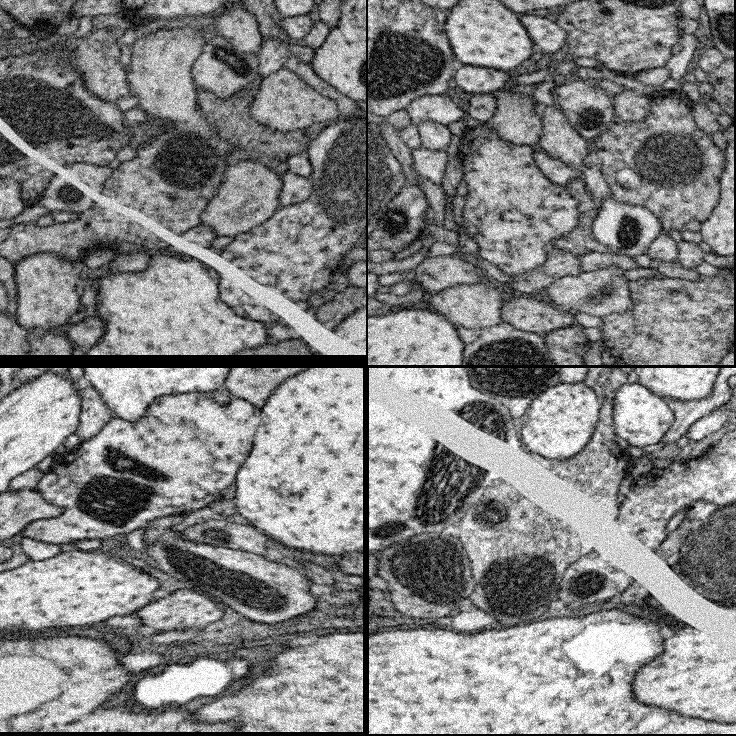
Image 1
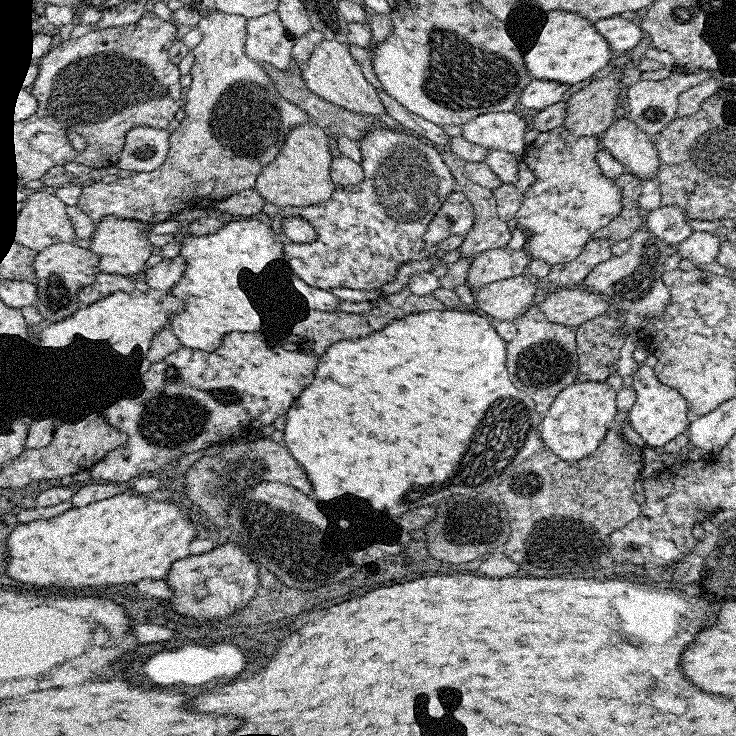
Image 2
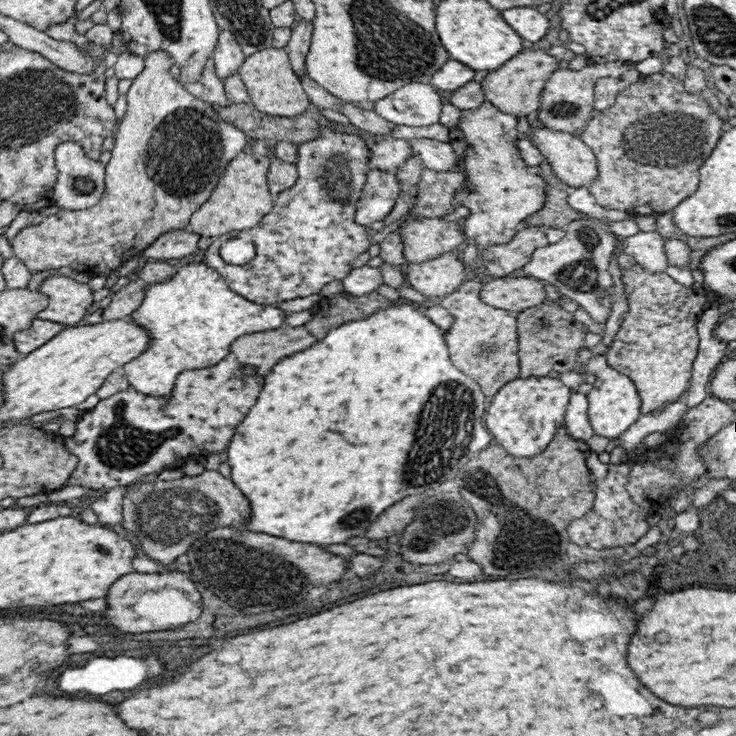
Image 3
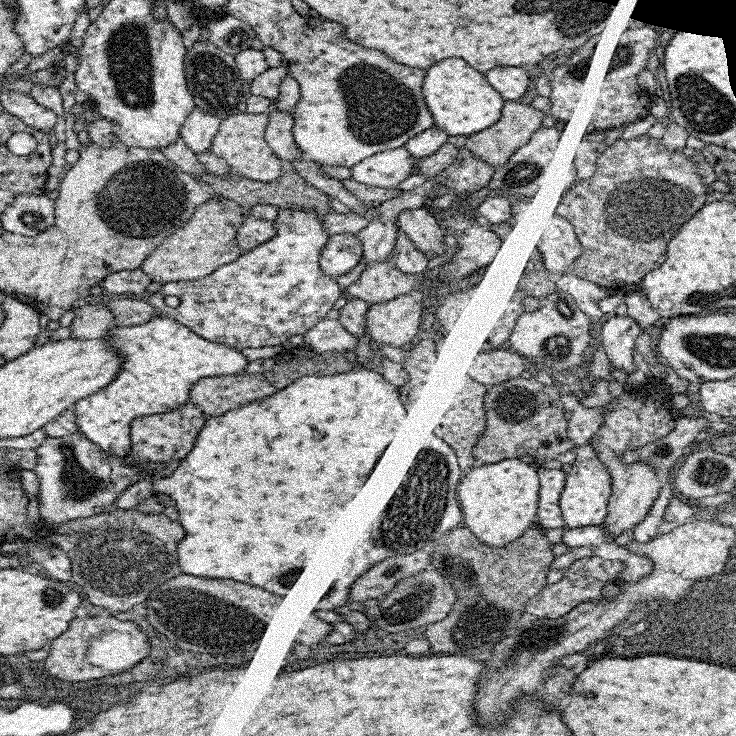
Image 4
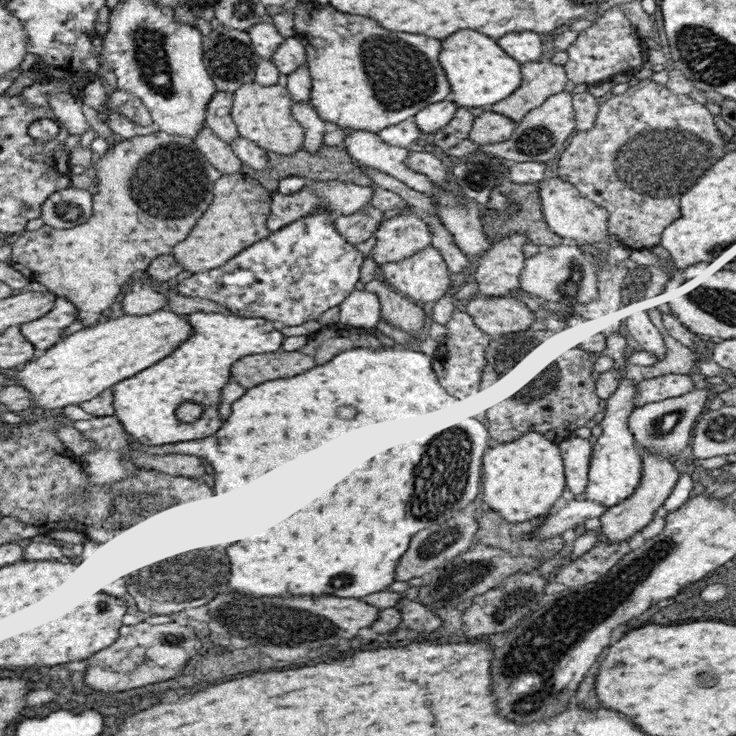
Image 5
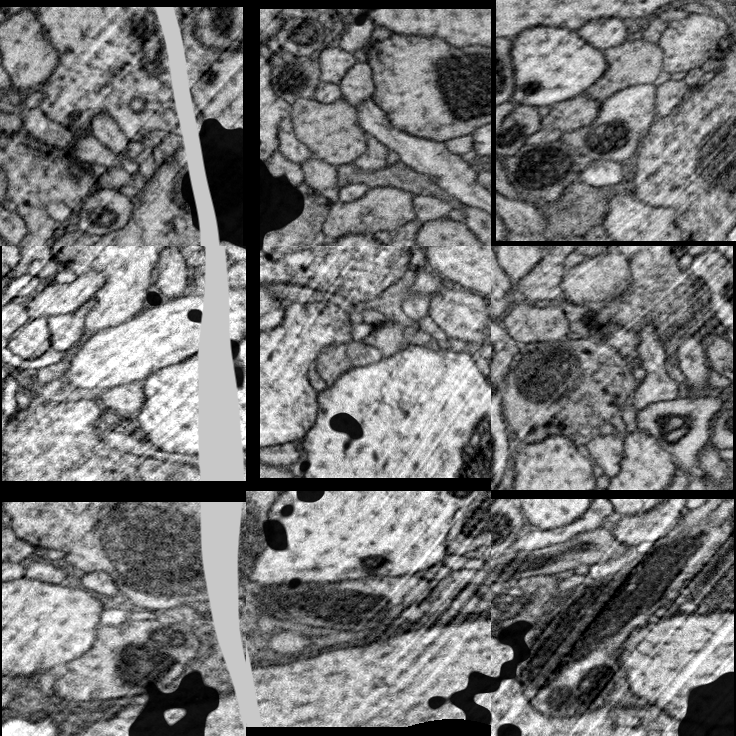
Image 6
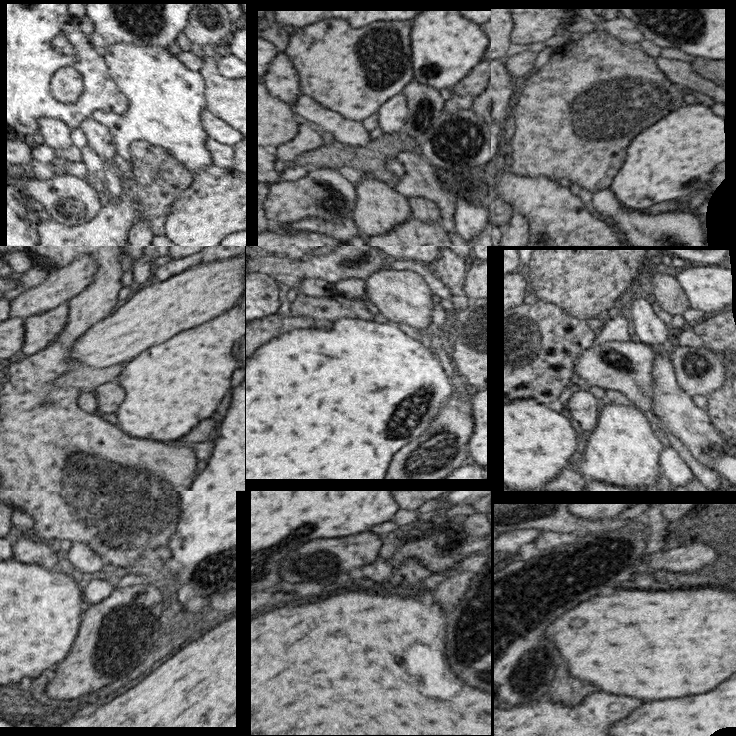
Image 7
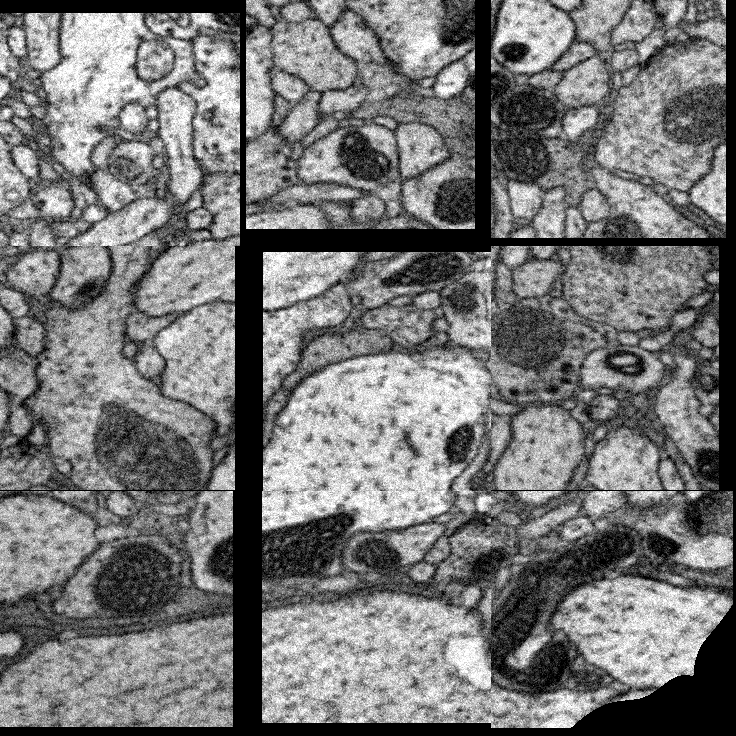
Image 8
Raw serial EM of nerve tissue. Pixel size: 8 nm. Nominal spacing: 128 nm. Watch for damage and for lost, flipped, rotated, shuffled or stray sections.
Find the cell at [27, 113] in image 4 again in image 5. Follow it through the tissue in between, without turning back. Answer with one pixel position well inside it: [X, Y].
[67, 109]

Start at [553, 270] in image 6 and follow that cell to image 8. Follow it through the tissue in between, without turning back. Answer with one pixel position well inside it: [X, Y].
[549, 221]

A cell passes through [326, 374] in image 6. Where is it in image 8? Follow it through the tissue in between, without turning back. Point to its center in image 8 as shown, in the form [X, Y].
[327, 349]

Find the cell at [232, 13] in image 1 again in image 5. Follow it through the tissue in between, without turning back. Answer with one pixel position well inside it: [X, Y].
[219, 120]

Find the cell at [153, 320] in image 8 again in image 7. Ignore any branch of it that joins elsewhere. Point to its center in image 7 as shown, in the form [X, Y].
[87, 378]

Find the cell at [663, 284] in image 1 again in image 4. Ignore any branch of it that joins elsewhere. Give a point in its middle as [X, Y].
[636, 417]

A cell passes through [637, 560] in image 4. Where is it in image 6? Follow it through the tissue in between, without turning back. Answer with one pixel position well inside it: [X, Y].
[539, 539]

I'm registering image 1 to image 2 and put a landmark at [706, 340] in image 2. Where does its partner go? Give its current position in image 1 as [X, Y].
[685, 350]

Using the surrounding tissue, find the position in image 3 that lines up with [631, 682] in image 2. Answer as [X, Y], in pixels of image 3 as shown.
[596, 683]

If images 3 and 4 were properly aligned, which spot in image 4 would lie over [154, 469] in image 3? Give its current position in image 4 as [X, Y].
[103, 515]

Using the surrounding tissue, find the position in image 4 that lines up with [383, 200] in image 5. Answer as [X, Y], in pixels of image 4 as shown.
[363, 233]

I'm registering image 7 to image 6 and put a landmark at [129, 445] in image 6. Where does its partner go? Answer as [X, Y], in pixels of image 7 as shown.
[101, 434]

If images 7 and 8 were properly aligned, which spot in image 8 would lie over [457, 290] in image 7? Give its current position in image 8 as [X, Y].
[497, 285]

